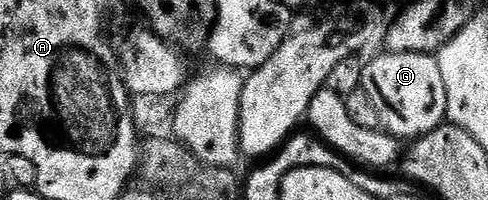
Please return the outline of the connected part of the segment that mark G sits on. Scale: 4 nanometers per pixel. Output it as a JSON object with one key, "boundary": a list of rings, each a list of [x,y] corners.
{"boundary":[[[384,51],[383,56],[375,56],[366,61],[363,70],[363,89],[369,98],[373,98],[373,106],[377,106],[381,114],[383,128],[396,138],[411,136],[418,138],[429,134],[434,128],[447,120],[447,91],[445,90],[445,77],[441,74],[441,66],[434,55],[425,52],[410,52],[397,54]]]}

